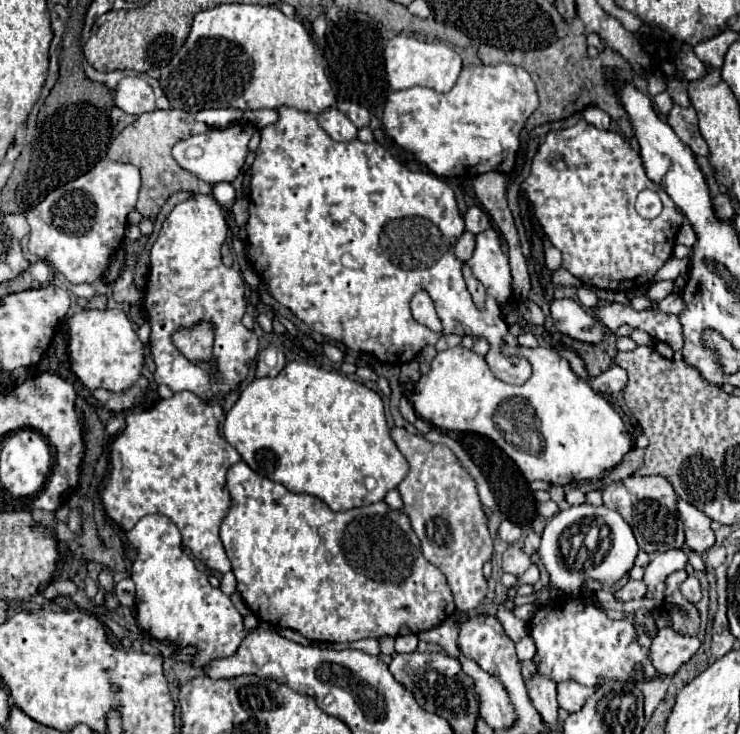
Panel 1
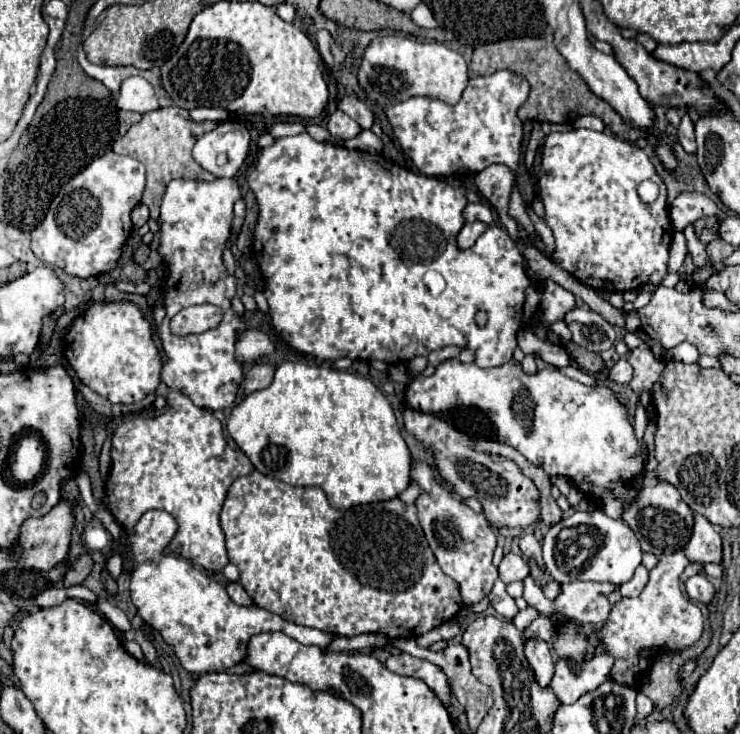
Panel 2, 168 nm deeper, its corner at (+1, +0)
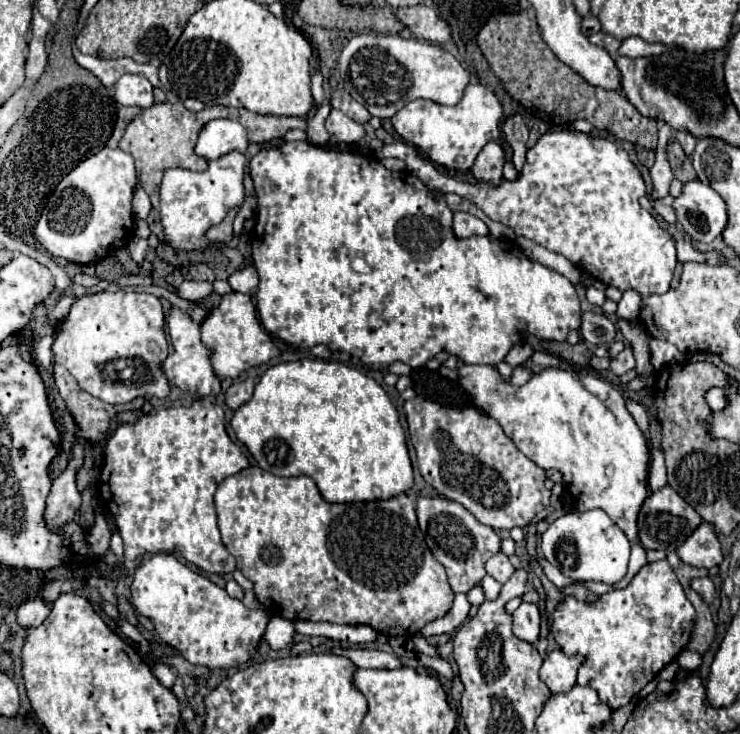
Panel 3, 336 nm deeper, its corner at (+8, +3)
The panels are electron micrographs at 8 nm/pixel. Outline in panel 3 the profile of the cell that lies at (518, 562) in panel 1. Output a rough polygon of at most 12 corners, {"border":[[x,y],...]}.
{"border":[[498,552],[486,562],[486,572],[500,584],[514,574],[506,554]]}

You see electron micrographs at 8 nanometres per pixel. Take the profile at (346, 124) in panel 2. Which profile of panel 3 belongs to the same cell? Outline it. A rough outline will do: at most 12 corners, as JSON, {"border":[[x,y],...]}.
{"border":[[340,110],[330,112],[326,130],[340,142],[360,142],[364,126]]}

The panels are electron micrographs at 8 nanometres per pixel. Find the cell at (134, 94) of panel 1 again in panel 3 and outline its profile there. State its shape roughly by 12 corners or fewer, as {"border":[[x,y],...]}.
{"border":[[136,74],[116,82],[116,102],[150,108],[152,84]]}

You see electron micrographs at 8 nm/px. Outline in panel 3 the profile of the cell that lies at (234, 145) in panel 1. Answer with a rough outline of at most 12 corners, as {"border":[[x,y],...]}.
{"border":[[230,118],[210,120],[196,154],[216,160],[248,148],[246,128]]}

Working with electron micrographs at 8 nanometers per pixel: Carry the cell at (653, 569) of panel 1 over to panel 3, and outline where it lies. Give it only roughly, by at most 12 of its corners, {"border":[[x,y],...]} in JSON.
{"border":[[666,560],[550,630],[578,684],[626,706],[686,648],[694,606]]}

